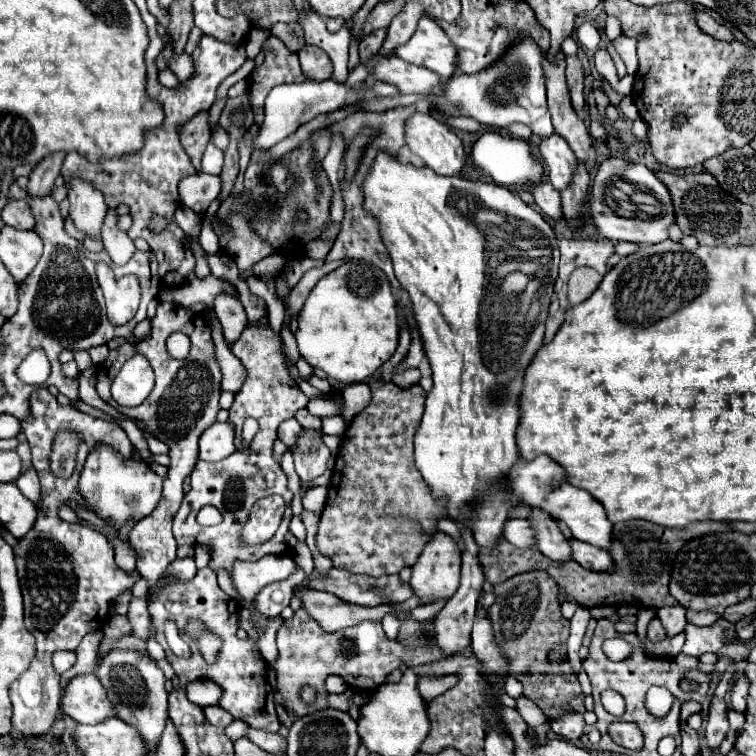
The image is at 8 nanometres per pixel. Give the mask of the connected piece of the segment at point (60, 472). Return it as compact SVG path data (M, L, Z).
M64 431L64 433L60 433L60 437L56 437L50 465L58 477L70 477L70 473L74 471L78 441L80 441L80 437L72 431Z

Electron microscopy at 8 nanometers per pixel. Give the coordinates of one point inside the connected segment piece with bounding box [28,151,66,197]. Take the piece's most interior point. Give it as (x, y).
(42, 178)

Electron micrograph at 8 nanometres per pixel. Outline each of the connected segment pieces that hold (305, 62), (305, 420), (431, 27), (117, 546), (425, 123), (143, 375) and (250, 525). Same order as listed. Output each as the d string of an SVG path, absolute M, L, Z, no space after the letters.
M304 45L298 53L300 57L300 67L304 69L304 77L312 81L326 81L332 77L332 63L330 57L314 47L314 45Z
M298 409L294 417L296 417L298 423L300 423L302 427L306 427L306 429L320 429L320 419L314 417L314 415L310 415L308 409Z
M420 19L414 37L396 49L396 55L412 65L428 67L444 79L450 79L456 73L458 51L442 27L432 19Z
M114 541L114 551L116 551L116 563L122 571L132 573L134 571L134 563L136 563L136 555L134 549L130 545L124 545L122 541Z
M414 113L406 121L406 143L438 175L460 175L466 163L460 137L432 115Z
M134 355L115 377L111 385L112 398L124 407L142 403L154 385L154 373L148 361Z
M270 495L270 497L262 497L258 499L250 513L248 513L248 521L240 533L242 543L246 545L258 545L264 541L270 541L270 537L278 531L280 521L284 517L284 499L280 495Z

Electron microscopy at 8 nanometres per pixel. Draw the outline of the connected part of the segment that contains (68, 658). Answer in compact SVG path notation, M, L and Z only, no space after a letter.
M56 651L52 655L52 665L54 665L54 669L56 669L58 675L62 675L64 671L68 671L74 663L76 663L76 653L74 651Z

